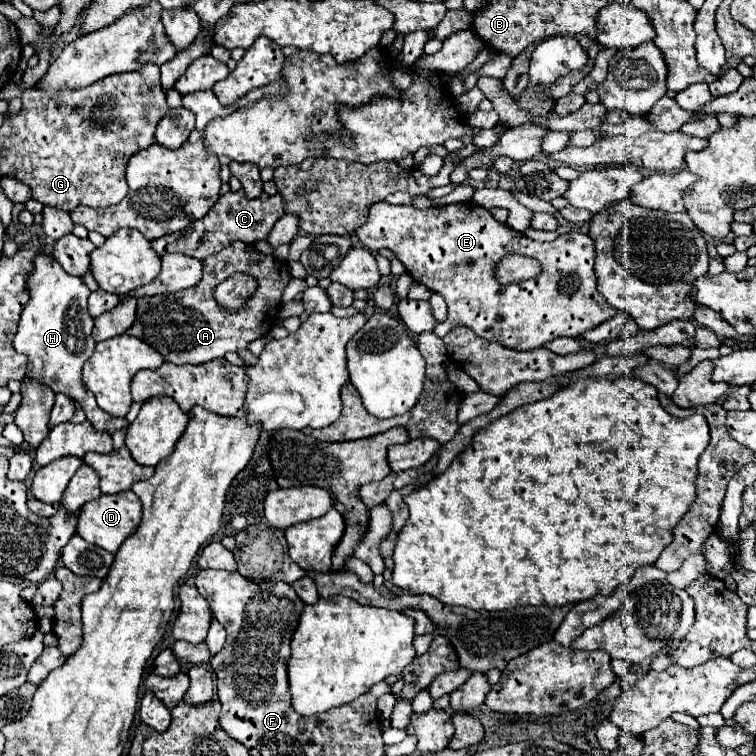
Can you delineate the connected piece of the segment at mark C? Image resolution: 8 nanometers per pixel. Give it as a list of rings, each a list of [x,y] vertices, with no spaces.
[[[243,190],[227,192],[221,196],[221,200],[217,202],[217,208],[213,208],[213,212],[209,212],[209,216],[195,220],[183,232],[173,232],[169,236],[161,236],[159,240],[153,240],[151,246],[159,256],[171,254],[171,252],[181,252],[181,254],[193,256],[197,260],[205,260],[207,256],[221,252],[221,248],[227,248],[235,240],[245,240],[247,244],[253,244],[257,240],[267,240],[273,224],[283,214],[285,214],[285,200],[279,194],[275,194],[275,196],[261,194],[259,198],[247,198]]]

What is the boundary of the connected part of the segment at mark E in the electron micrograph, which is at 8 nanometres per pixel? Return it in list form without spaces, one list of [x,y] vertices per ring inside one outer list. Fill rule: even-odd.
[[[377,202],[371,206],[367,222],[355,230],[355,236],[371,252],[381,248],[391,250],[405,264],[413,280],[445,298],[449,312],[447,320],[435,326],[439,336],[445,336],[457,324],[465,324],[485,340],[513,350],[535,350],[559,336],[577,338],[617,314],[597,292],[593,272],[595,250],[587,234],[569,232],[559,234],[553,242],[535,242],[499,224],[489,210],[473,202],[429,210]],[[509,252],[537,258],[543,272],[537,278],[501,286],[493,278],[493,266]]]

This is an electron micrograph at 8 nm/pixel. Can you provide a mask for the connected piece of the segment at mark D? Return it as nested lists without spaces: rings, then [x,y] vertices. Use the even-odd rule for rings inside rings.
[[[125,490],[125,492],[117,492],[117,494],[103,494],[101,498],[85,504],[79,514],[77,534],[81,538],[85,538],[87,542],[115,554],[119,550],[119,546],[137,530],[139,524],[141,524],[141,502],[135,496],[135,492]]]

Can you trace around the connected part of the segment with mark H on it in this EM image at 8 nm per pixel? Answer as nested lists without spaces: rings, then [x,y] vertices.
[[[43,254],[35,260],[35,270],[29,278],[29,288],[31,298],[21,312],[19,332],[13,340],[15,350],[19,354],[25,354],[29,360],[27,376],[47,384],[55,394],[65,394],[79,408],[83,408],[87,420],[97,432],[113,434],[115,430],[127,428],[127,418],[117,418],[101,410],[95,402],[95,396],[85,388],[81,380],[81,368],[95,348],[95,340],[91,336],[93,318],[87,312],[87,296],[91,290],[81,282],[81,278],[67,274],[51,256]]]

